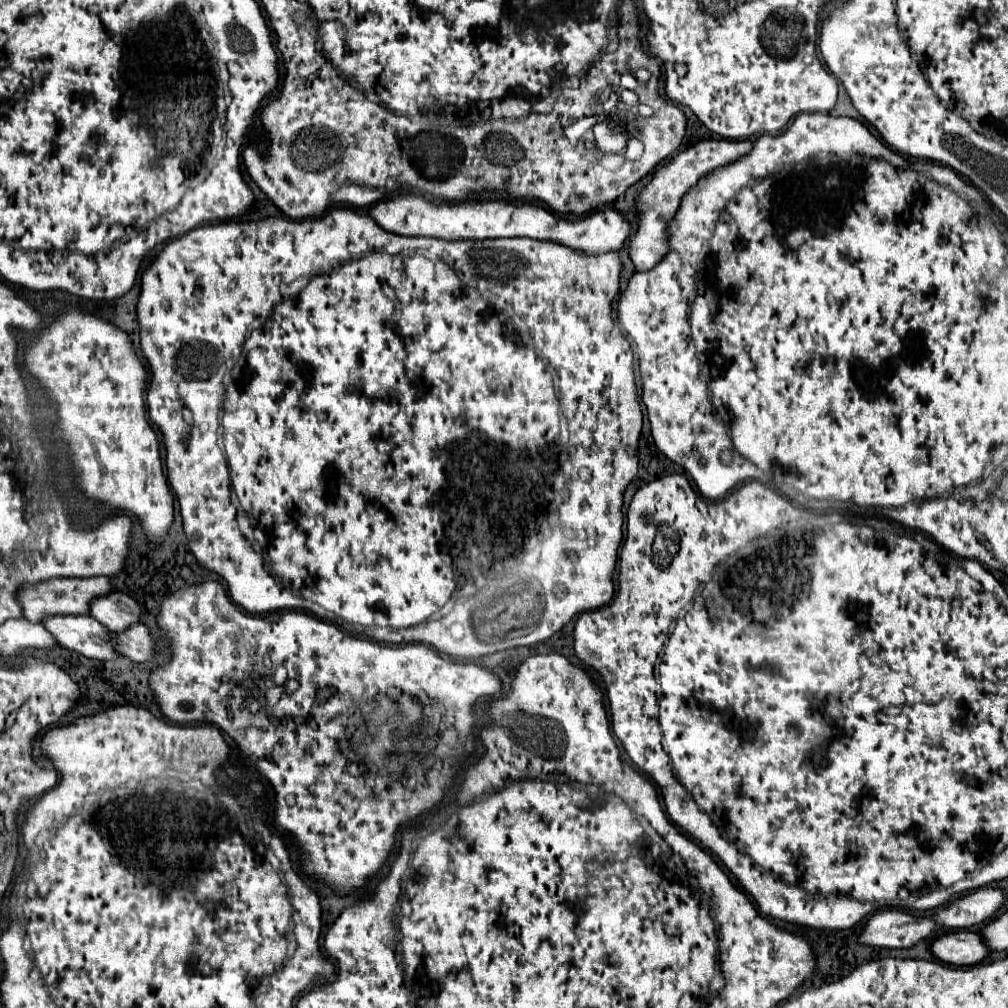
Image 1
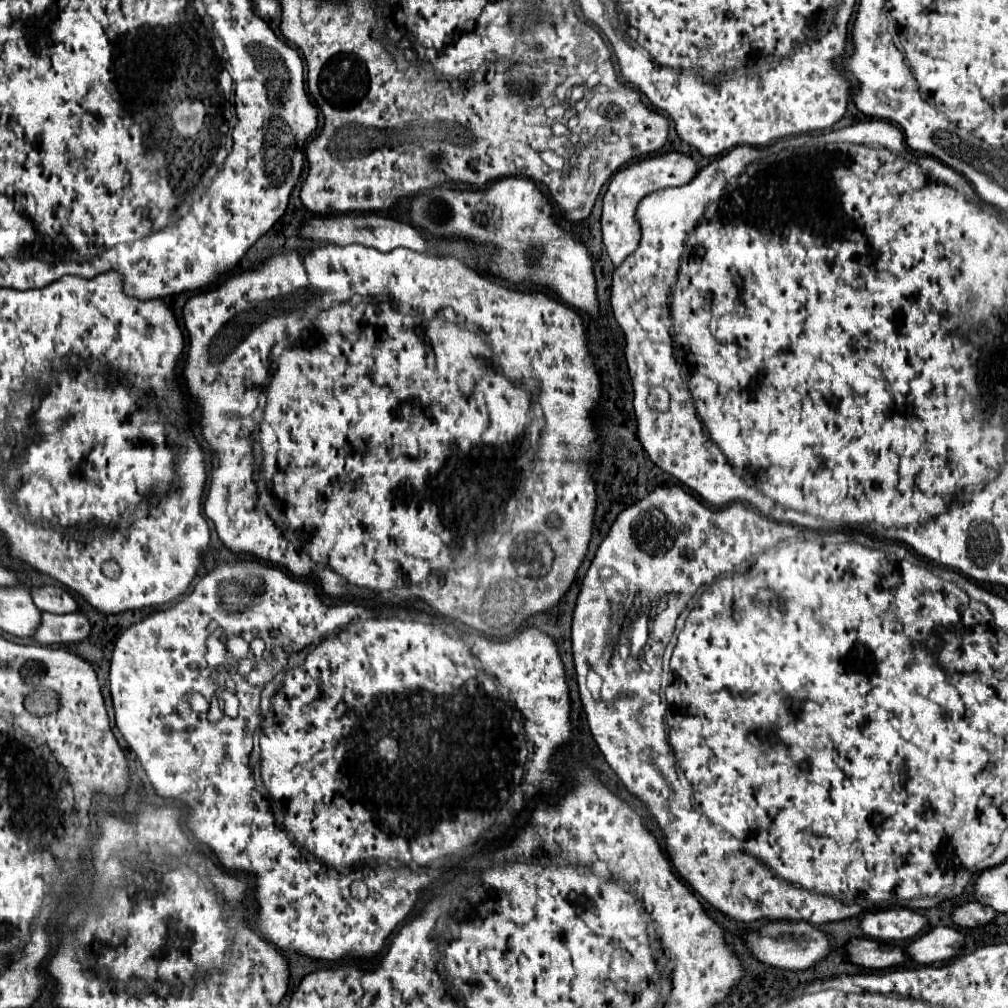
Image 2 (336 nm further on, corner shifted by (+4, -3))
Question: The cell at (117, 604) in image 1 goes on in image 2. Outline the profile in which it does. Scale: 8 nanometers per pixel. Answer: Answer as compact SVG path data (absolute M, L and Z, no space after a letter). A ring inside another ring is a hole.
M40 586L40 588L32 588L30 590L34 604L42 610L42 612L50 612L50 614L68 614L68 612L76 612L78 610L78 602L62 588L58 586Z

